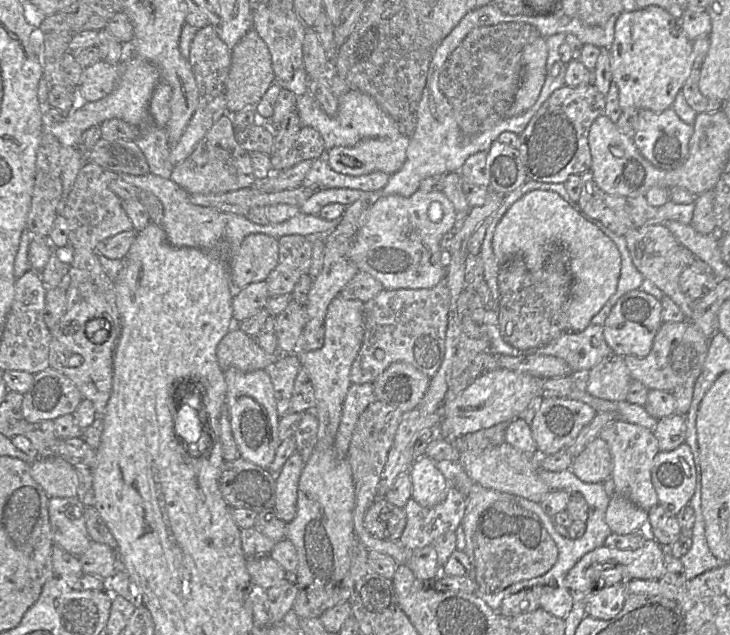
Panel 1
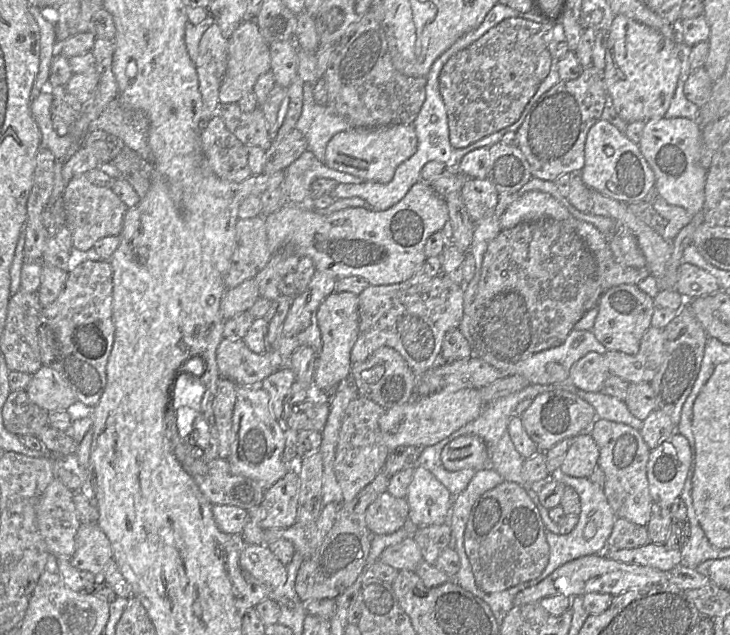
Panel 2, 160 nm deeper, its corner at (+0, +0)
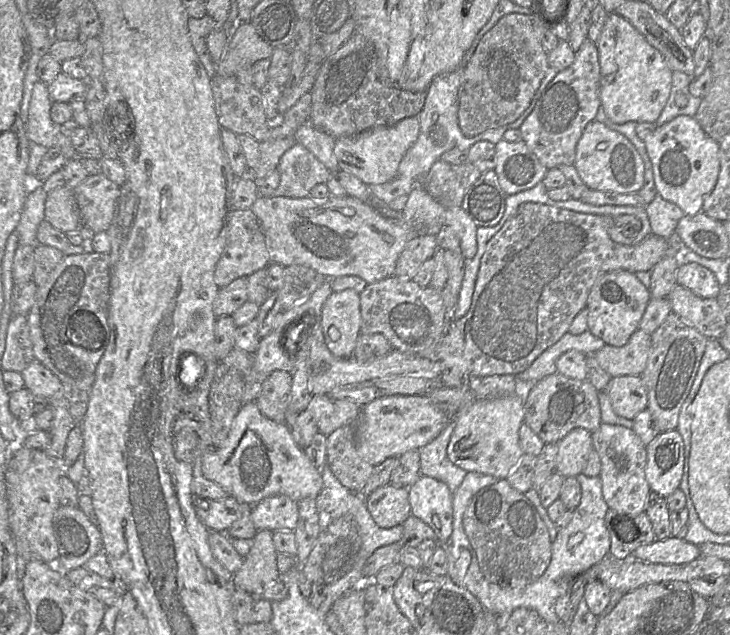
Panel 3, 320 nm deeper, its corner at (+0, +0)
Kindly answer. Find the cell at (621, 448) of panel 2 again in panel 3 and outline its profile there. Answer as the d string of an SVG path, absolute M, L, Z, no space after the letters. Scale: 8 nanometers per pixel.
M601 423L598 429L592 432L593 449L597 452L601 462L600 479L602 482L602 495L610 509L620 514L636 517L646 511L646 501L651 492L646 480L646 446L637 434L629 428L620 425Z

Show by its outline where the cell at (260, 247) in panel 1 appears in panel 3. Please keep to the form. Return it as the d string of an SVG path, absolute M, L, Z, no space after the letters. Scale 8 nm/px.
M251 209L233 210L228 222L226 245L215 267L214 282L218 288L229 285L241 277L265 269L270 263L261 224Z

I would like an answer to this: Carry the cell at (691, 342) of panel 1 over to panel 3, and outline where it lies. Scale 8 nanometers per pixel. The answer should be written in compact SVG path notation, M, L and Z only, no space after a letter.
M637 329L622 347L605 344L594 357L599 366L612 378L640 376L647 364L651 334Z

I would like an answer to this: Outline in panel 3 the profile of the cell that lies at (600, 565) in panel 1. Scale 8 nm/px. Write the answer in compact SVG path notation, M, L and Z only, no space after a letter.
M669 536L664 540L639 546L632 554L634 559L654 564L687 564L701 556L699 546L683 537Z

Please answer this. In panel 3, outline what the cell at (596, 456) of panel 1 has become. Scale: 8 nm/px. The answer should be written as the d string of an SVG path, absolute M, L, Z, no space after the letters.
M582 427L574 428L557 445L555 471L564 478L582 473L593 450L592 433Z

